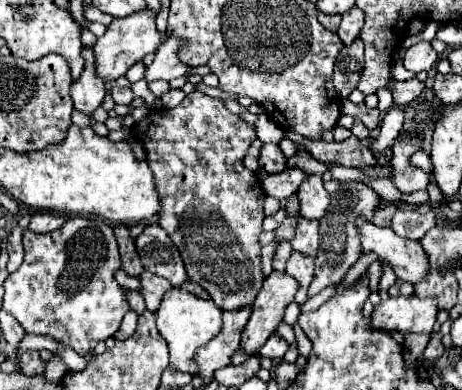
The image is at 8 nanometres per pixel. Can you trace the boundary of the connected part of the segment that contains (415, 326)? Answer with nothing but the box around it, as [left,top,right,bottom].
[372,296,438,334]

